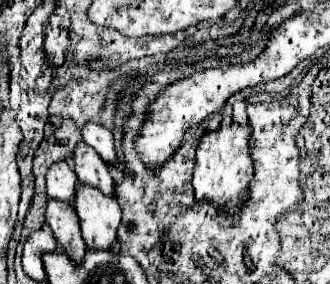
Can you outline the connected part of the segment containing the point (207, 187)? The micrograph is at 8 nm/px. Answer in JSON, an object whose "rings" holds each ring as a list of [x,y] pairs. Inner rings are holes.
{"rings":[[[236,123],[228,127],[220,127],[216,131],[206,131],[200,139],[196,149],[196,169],[194,169],[194,191],[196,199],[210,199],[218,205],[238,207],[246,201],[246,189],[252,177],[250,153],[248,153],[248,139],[250,139],[250,125],[240,127]]]}

